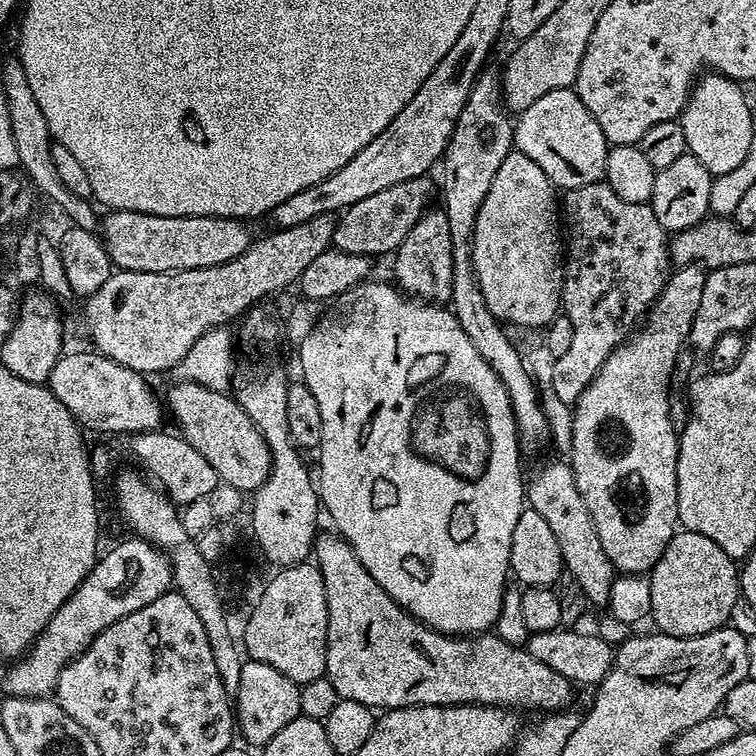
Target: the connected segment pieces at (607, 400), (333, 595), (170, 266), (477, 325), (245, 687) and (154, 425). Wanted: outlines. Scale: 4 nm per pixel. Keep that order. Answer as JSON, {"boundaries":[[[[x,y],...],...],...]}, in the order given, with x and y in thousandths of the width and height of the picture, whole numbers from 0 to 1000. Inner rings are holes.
{"boundaries":[[[[913,349],[905,353],[896,353],[885,364],[882,376],[878,377],[873,393],[862,401],[857,410],[857,417],[851,425],[849,433],[840,442],[831,446],[824,455],[810,464],[807,474],[791,489],[788,499],[770,516],[770,521],[762,528],[757,540],[759,553],[759,579],[757,581],[757,595],[754,599],[754,615],[757,619],[759,638],[763,639],[765,652],[774,661],[775,675],[779,676],[784,696],[788,697],[791,713],[796,717],[796,724],[802,730],[803,738],[810,745],[813,755],[820,759],[857,759],[862,750],[876,738],[884,718],[897,702],[897,590],[899,578],[896,562],[889,562],[889,534],[884,530],[884,512],[889,508],[889,491],[894,487],[894,475],[899,471],[899,464],[910,455],[910,443],[918,426],[918,415],[923,415],[923,399],[929,399],[929,378],[931,377],[933,356],[923,349]]],[[[438,706],[439,709],[419,708],[415,721],[415,745],[426,759],[426,770],[431,780],[431,807],[434,808],[434,837],[431,839],[431,893],[434,901],[442,907],[442,913],[447,913],[450,925],[462,926],[463,929],[479,929],[484,935],[493,939],[517,939],[521,937],[557,937],[560,931],[563,934],[602,934],[606,931],[649,931],[652,934],[676,934],[679,938],[688,937],[710,937],[714,944],[734,944],[742,939],[750,938],[751,931],[757,926],[758,906],[743,892],[738,892],[733,886],[728,886],[728,881],[722,881],[722,876],[712,876],[698,864],[697,856],[689,854],[680,857],[668,849],[664,844],[659,844],[649,835],[626,839],[623,841],[589,841],[585,836],[575,836],[569,828],[563,828],[557,820],[550,820],[536,804],[526,802],[526,796],[521,796],[521,791],[516,791],[516,786],[511,786],[511,780],[505,780],[505,775],[500,775],[500,770],[495,770],[495,765],[489,765],[489,759],[484,754],[484,749],[479,749],[479,743],[474,743],[474,738],[468,733],[468,728],[455,716],[454,709],[448,706]]],[[[148,278],[130,303],[135,328],[161,360],[239,360],[294,352],[333,324],[336,308],[320,291],[303,286],[210,286],[172,278]]],[[[647,93],[636,94],[635,99],[630,102],[627,114],[622,119],[622,130],[616,130],[616,140],[611,140],[611,151],[606,151],[606,161],[601,167],[598,180],[593,185],[593,196],[587,201],[585,208],[585,222],[587,217],[587,270],[585,270],[585,278],[590,283],[590,294],[595,294],[595,320],[598,321],[598,340],[601,341],[601,357],[598,358],[598,394],[595,398],[595,410],[606,421],[608,427],[608,435],[616,442],[616,447],[622,447],[622,452],[627,452],[627,463],[632,463],[632,468],[638,468],[643,474],[643,479],[653,489],[653,495],[659,495],[659,500],[669,511],[669,521],[675,526],[677,533],[677,546],[683,554],[683,573],[688,581],[688,591],[694,599],[709,598],[721,586],[726,586],[728,575],[725,573],[725,558],[722,556],[722,548],[717,545],[717,537],[714,536],[714,519],[709,513],[709,505],[705,503],[704,496],[698,493],[698,487],[693,483],[692,472],[683,460],[677,456],[675,446],[667,440],[668,430],[653,421],[653,415],[648,415],[648,407],[643,405],[643,397],[638,394],[638,386],[635,384],[635,374],[630,370],[630,358],[624,351],[624,311],[627,310],[627,299],[632,294],[632,278],[638,278],[638,267],[643,267],[643,257],[648,257],[648,241],[653,241],[653,230],[659,230],[659,220],[664,220],[664,214],[669,214],[669,209],[680,200],[680,159],[675,152],[665,131],[664,131],[664,106],[660,99],[656,101]]],[[[324,872],[320,881],[320,898],[315,902],[315,913],[310,918],[310,958],[323,972],[321,983],[348,987],[384,955],[397,946],[397,906],[390,905],[376,892],[362,886],[362,881],[352,881],[352,876]]],[[[114,463],[83,467],[62,504],[67,519],[93,542],[102,560],[115,570],[132,574],[176,577],[208,570],[216,562],[217,537],[213,525],[210,529],[193,505],[194,499],[130,464]]]]}

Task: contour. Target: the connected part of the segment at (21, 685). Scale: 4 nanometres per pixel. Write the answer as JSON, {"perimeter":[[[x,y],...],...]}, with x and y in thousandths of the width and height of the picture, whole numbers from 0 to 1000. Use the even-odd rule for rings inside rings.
{"perimeter":[[[184,712],[164,714],[128,739],[126,749],[93,786],[90,795],[74,808],[58,836],[41,857],[15,880],[11,889],[11,915],[19,921],[63,923],[74,914],[74,903],[90,874],[112,862],[122,847],[151,823],[198,802],[229,776],[228,742],[213,725]]]}

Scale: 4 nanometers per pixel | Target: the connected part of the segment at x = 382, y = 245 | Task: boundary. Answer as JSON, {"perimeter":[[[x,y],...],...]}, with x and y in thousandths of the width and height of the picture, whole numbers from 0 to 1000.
{"perimeter":[[[554,233],[537,241],[512,247],[478,267],[471,267],[451,282],[444,291],[440,327],[450,333],[474,336],[488,341],[499,341],[503,336],[519,336],[528,328],[537,310],[546,303],[548,295],[561,284],[567,274],[566,267],[574,257],[571,235]]]}

